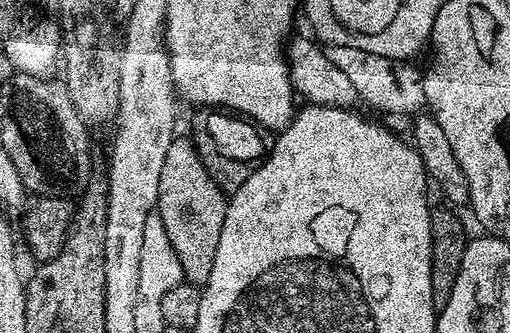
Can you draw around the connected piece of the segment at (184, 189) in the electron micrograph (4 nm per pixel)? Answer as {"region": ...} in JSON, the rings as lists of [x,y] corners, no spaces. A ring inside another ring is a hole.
{"region":[[[175,137],[164,155],[163,173],[159,178],[159,194],[155,214],[167,229],[167,241],[179,257],[181,277],[194,287],[204,288],[215,265],[215,252],[219,249],[219,233],[227,213],[227,195],[211,181],[211,173],[203,165],[192,138]]]}

